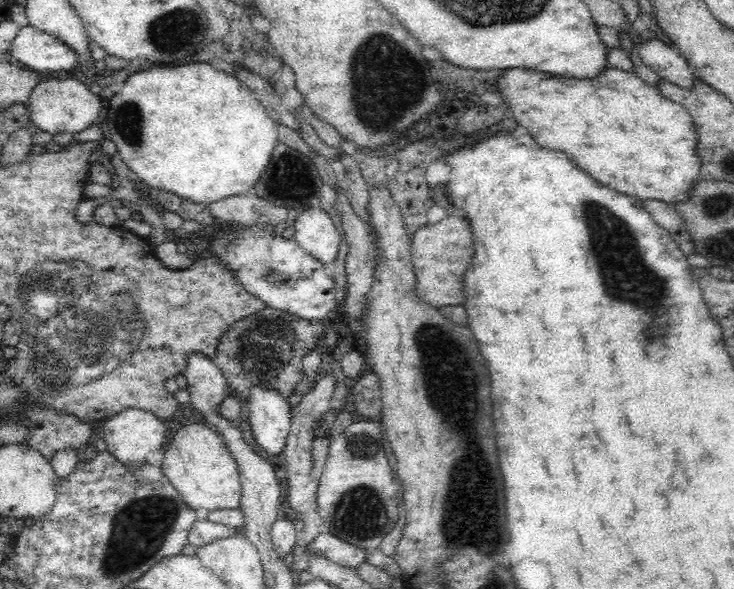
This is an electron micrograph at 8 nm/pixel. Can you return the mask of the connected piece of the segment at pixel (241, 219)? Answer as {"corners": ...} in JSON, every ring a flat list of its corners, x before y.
{"corners":[[242,194,210,203,207,206,210,213,219,221,238,222,244,226,254,226,260,223,278,226,286,221,287,209,278,206,258,195]]}

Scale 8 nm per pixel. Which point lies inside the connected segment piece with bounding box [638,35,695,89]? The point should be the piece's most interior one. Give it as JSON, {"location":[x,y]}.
{"location":[661,57]}

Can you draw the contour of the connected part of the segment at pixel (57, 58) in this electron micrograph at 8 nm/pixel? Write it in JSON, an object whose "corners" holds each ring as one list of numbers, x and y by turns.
{"corners":[[30,24,18,31,9,51,14,62,20,62,38,73,76,72,76,53,60,39]]}

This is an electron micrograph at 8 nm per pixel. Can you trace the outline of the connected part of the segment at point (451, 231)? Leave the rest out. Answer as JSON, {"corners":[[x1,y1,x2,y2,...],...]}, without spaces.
{"corners":[[455,215,445,217,436,224,425,225,413,234,411,256,417,278,417,295,428,306,437,309,440,306,463,304,463,274,475,255,475,246,472,246,474,240,470,236,473,233,469,221]]}

